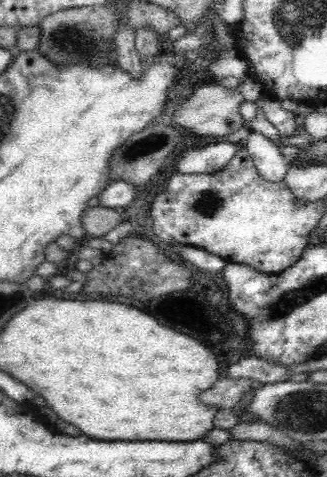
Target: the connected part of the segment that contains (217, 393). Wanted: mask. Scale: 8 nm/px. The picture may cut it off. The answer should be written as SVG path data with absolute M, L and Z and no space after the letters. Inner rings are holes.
M220 378L219 382L211 386L211 390L207 390L207 394L203 394L203 398L207 398L211 406L219 406L219 410L227 411L245 403L254 390L255 381L243 378L235 380Z

